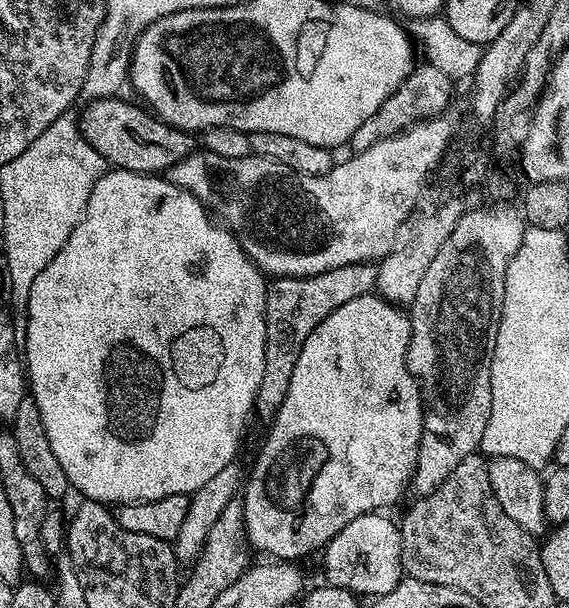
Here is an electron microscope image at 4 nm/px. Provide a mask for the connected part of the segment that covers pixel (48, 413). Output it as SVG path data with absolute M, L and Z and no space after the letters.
M108 169L93 184L89 192L89 204L81 216L81 220L73 228L69 240L61 244L61 252L45 264L45 272L33 280L33 288L29 288L29 300L27 301L27 348L25 351L26 380L29 383L30 397L35 399L37 408L41 412L41 424L45 424L45 436L49 436L49 444L53 447L53 456L57 456L61 468L65 468L65 476L71 482L71 490L83 493L84 499L104 504L126 504L129 502L152 502L161 500L165 496L174 494L190 495L201 484L206 484L210 478L217 476L221 468L225 468L229 463L236 461L235 453L239 450L239 441L243 438L243 425L247 422L247 417L252 417L255 408L255 397L257 388L261 388L261 380L265 376L265 300L267 299L267 282L265 275L259 267L251 263L251 258L243 251L242 244L232 236L226 226L220 224L208 210L203 207L197 199L189 192L185 192L181 187L168 182L166 177L154 174L138 174L132 170Z

